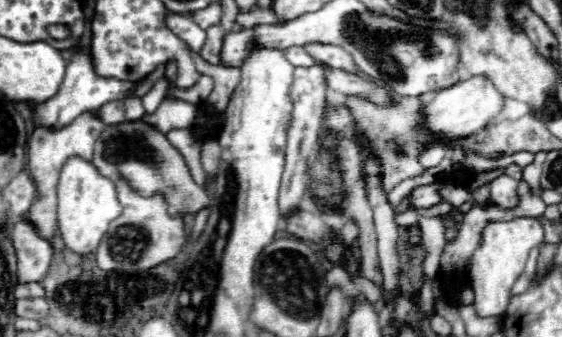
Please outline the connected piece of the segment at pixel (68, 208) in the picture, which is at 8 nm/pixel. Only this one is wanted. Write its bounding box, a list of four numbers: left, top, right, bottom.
[58,156,122,256]

